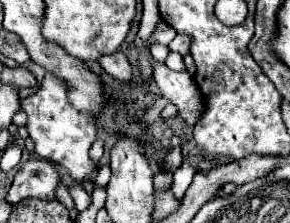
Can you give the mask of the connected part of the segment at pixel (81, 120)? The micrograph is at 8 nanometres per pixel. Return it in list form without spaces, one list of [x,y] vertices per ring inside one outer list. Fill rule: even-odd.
[[[45,75],[43,85],[37,93],[29,95],[27,99],[21,101],[21,109],[27,113],[27,131],[29,137],[35,143],[35,155],[53,163],[59,163],[63,169],[69,171],[69,175],[81,183],[91,171],[97,169],[97,163],[93,163],[89,159],[89,149],[95,141],[95,121],[87,115],[77,113],[69,101],[67,101],[67,93],[65,93],[65,83],[57,77]]]

